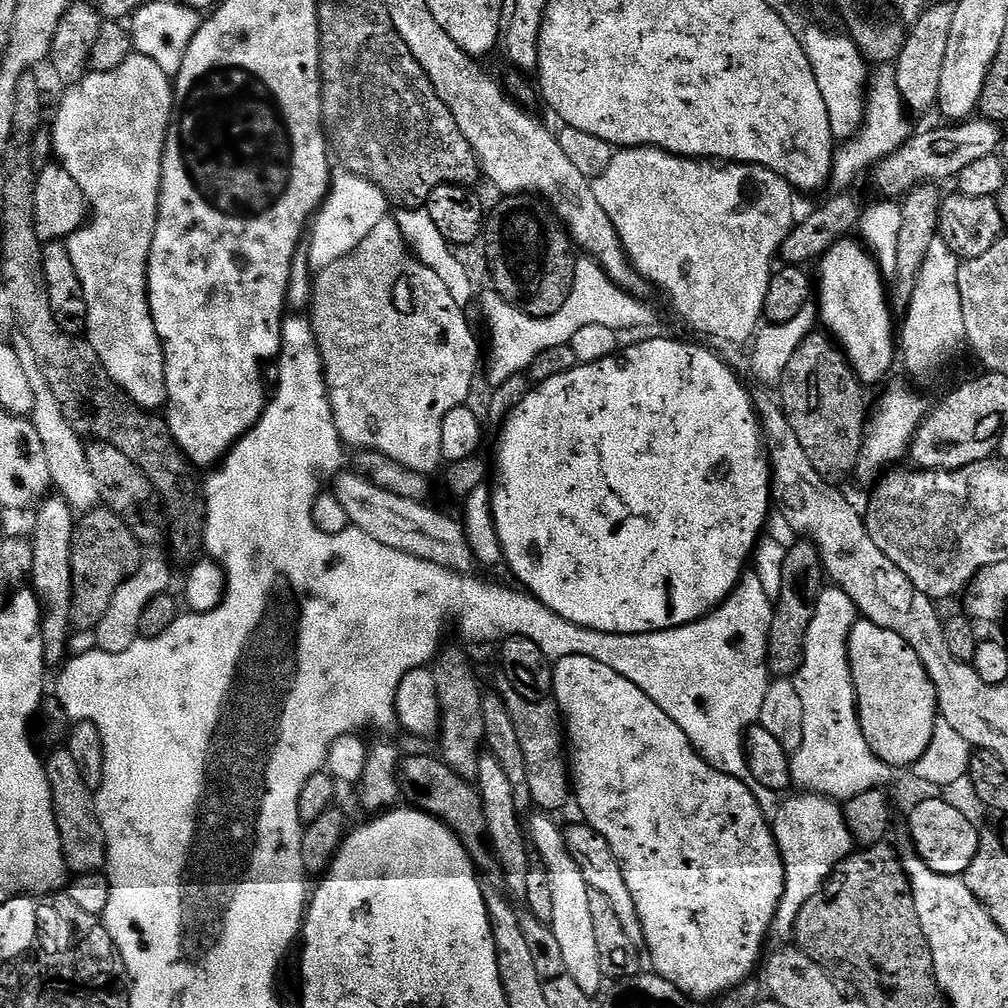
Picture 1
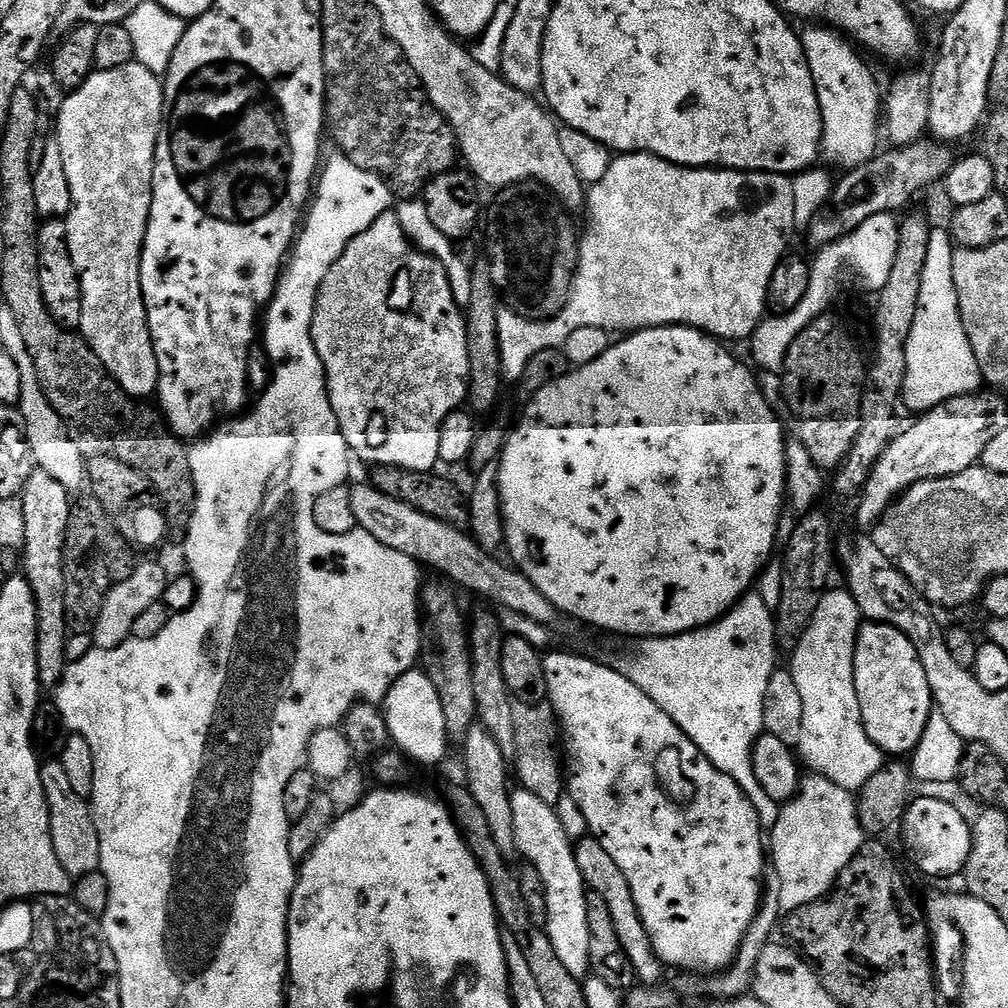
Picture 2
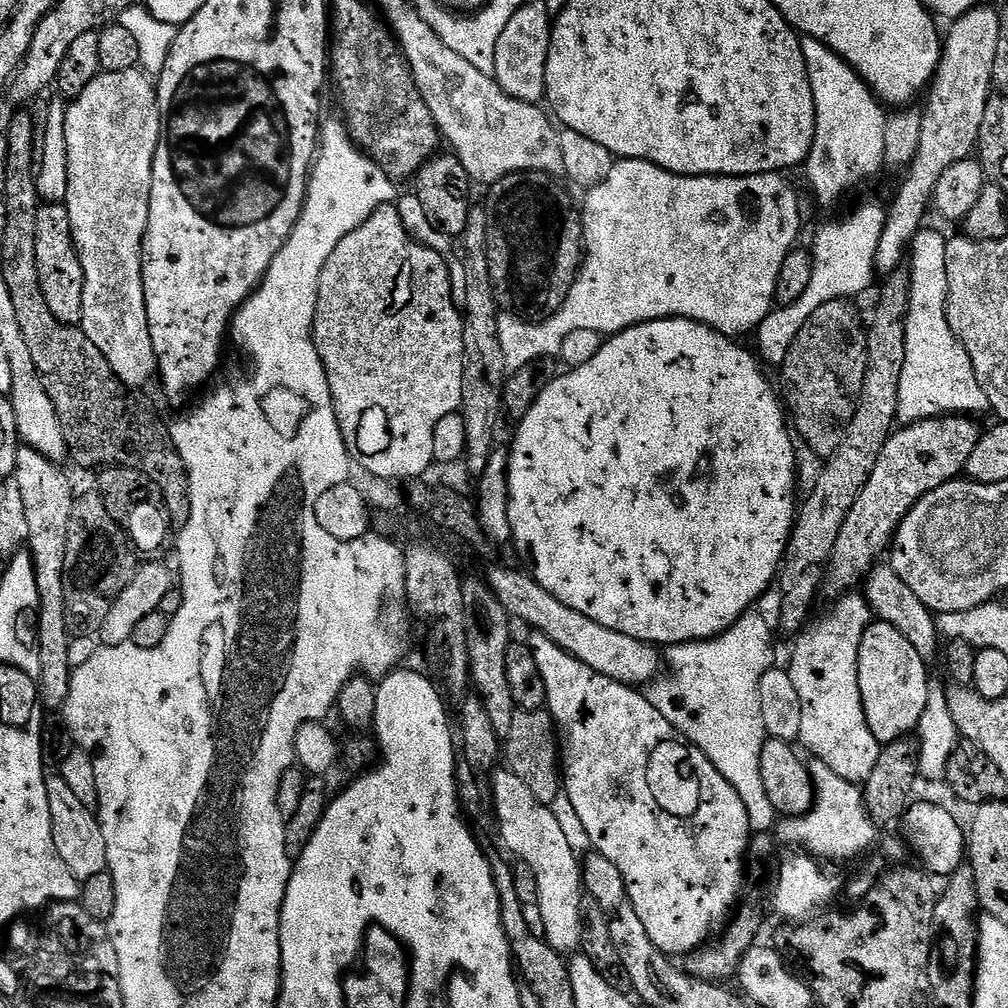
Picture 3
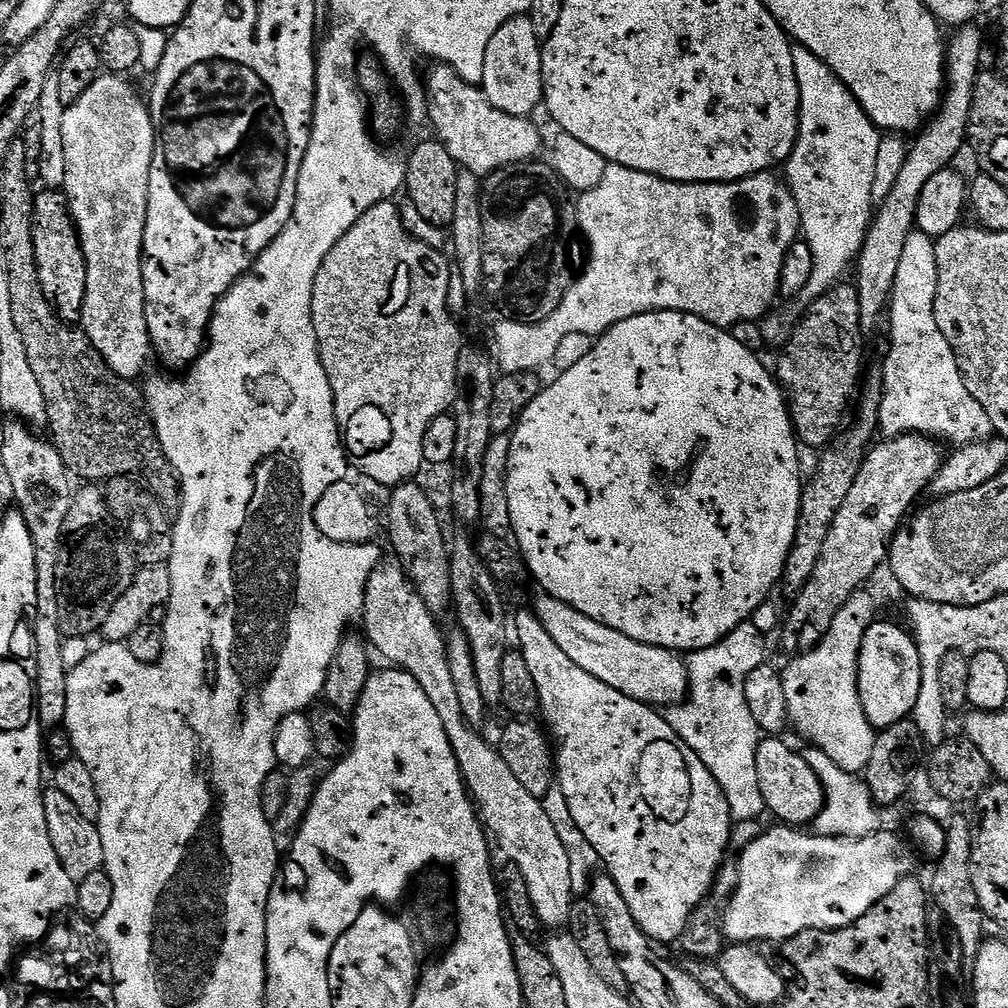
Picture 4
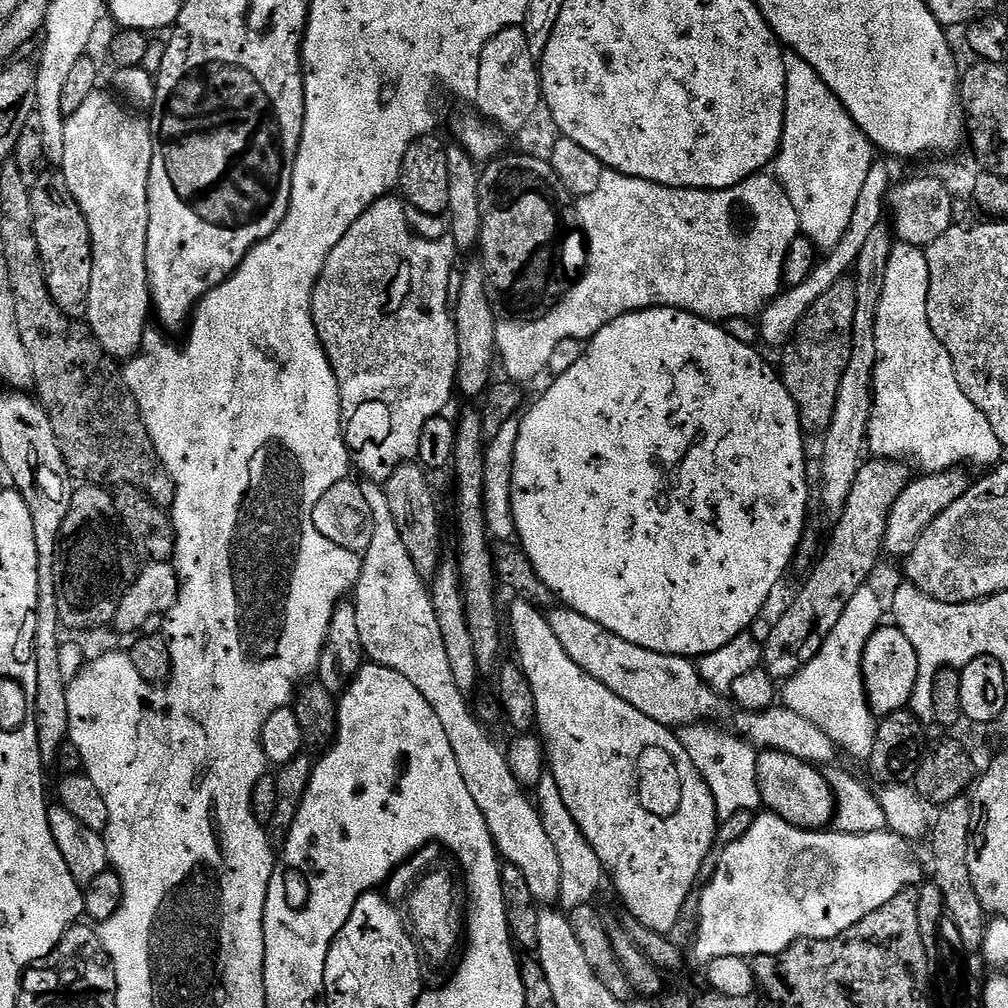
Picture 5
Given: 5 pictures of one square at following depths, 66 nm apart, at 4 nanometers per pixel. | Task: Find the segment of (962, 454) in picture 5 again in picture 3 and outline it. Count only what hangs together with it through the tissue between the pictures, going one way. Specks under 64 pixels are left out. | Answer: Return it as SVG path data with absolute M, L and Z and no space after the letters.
M927 228L917 232L910 245L912 268L910 267L908 272L908 315L904 319L904 350L900 361L900 381L896 394L896 418L900 422L932 420L936 416L989 411L988 399L978 386L970 358L948 325L946 313L948 279L945 270L948 240L942 233Z

